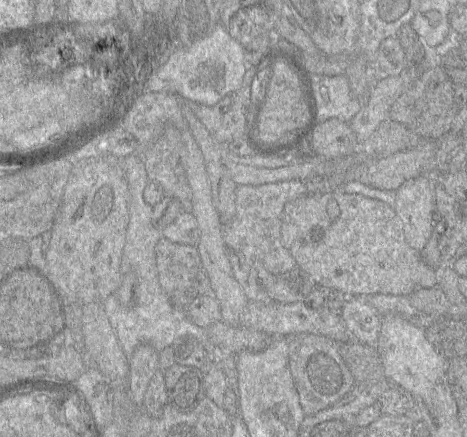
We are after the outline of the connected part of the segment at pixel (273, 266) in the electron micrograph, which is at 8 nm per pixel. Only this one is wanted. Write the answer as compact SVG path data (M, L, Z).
M289 180L259 186L237 185L235 194L235 217L231 223L223 225L222 227L222 236L226 255L230 261L234 277L244 291L247 299L249 301L272 301L269 299L269 296L260 283L258 266L263 265L264 268L272 274L283 274L291 271L295 267L298 267L295 259L284 247L281 240L282 212L287 202L309 194L309 192L307 191L304 181Z

